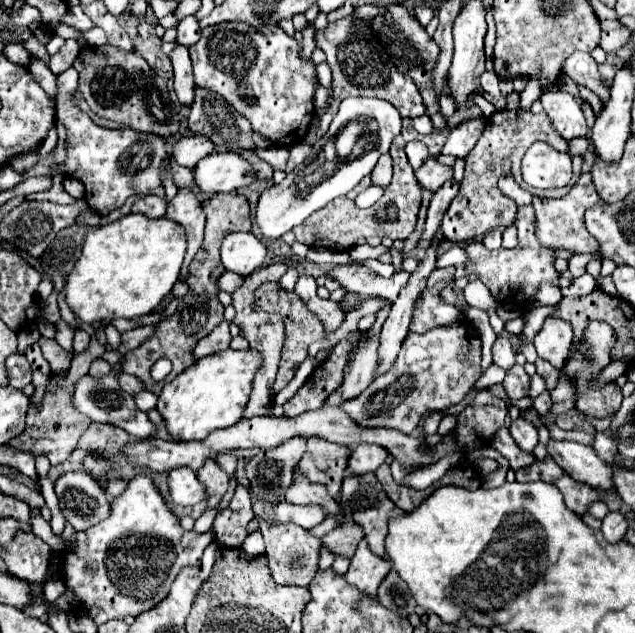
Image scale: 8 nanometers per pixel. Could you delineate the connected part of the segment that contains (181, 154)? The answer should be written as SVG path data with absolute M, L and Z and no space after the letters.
M182 136L172 144L172 158L176 164L194 168L198 160L208 156L214 150L214 144L202 136Z

